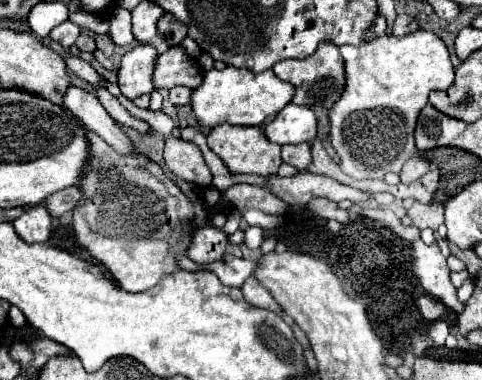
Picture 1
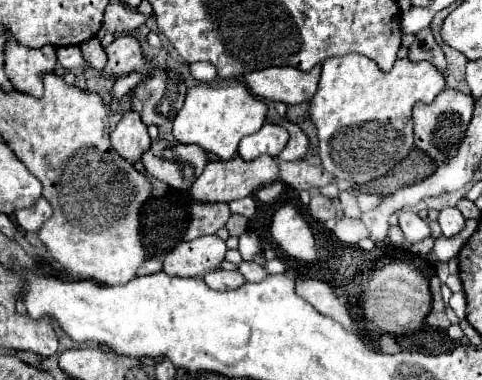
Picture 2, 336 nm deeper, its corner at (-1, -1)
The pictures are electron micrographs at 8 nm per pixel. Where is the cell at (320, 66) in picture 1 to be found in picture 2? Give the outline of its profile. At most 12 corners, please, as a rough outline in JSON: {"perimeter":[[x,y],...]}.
{"perimeter":[[268,67],[244,81],[260,99],[296,105],[318,89],[310,73]]}

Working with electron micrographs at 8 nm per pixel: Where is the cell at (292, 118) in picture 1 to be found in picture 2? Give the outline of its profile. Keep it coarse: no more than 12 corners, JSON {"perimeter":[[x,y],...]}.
{"perimeter":[[264,123],[238,145],[244,161],[260,155],[278,157],[288,143],[288,131]]}

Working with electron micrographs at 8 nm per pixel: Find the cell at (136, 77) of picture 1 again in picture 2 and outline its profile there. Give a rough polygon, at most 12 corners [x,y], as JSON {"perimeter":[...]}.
{"perimeter":[[136,113],[122,115],[110,133],[114,151],[136,165],[152,145]]}

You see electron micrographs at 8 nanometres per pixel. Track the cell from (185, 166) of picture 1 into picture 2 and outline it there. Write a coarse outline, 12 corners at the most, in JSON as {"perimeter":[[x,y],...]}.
{"perimeter":[[192,205],[184,241],[214,235],[230,217],[228,205]]}

